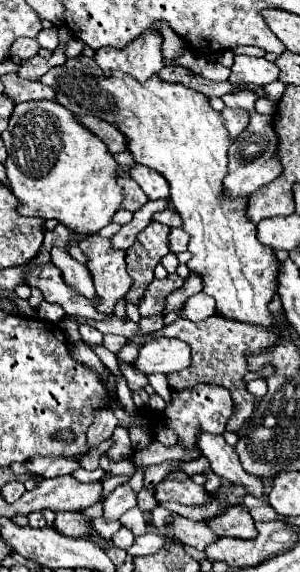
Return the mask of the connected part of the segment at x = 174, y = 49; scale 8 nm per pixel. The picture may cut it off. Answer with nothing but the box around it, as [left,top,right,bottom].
[155,19,185,65]

